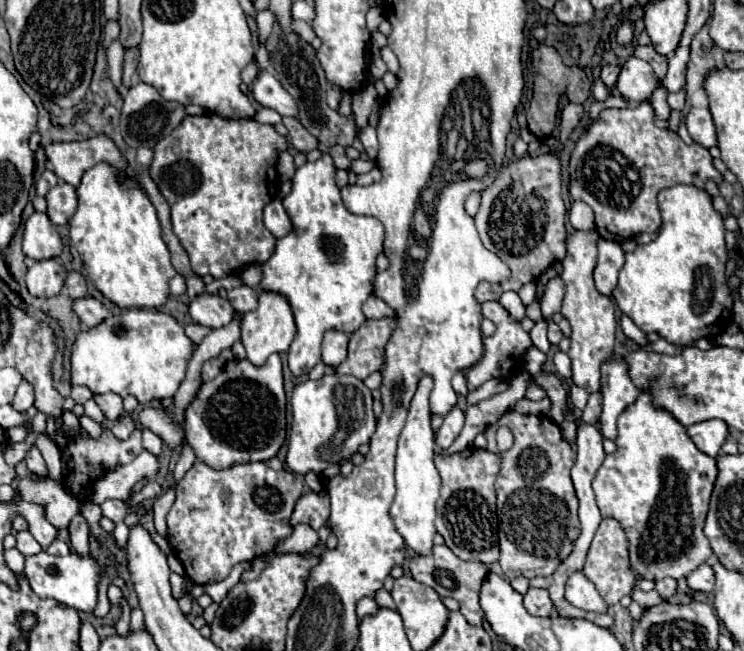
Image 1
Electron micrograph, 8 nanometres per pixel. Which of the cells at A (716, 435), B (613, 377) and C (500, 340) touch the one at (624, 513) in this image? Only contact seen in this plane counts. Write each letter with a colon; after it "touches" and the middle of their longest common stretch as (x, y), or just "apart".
A: touches (696, 445)
B: touches (622, 412)
C: apart

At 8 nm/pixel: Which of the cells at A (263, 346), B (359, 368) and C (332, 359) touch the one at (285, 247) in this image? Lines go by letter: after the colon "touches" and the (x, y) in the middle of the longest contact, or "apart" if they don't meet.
A: touches (291, 310)
B: touches (358, 326)
C: touches (325, 333)

